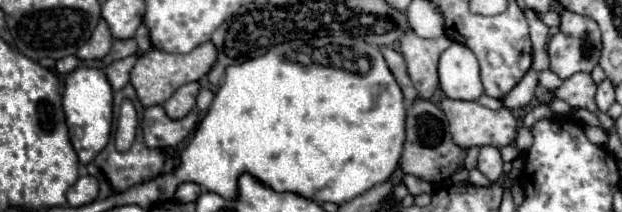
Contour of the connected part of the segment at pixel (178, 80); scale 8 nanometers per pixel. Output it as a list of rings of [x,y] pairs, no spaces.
[[[211,42],[197,46],[189,54],[171,54],[171,52],[159,52],[157,48],[153,48],[147,54],[137,58],[137,62],[131,70],[131,84],[135,86],[139,102],[143,106],[165,104],[165,100],[169,100],[169,96],[173,96],[173,92],[177,88],[205,76],[211,70],[211,66],[215,64],[215,60],[217,60],[217,48],[213,48]]]

